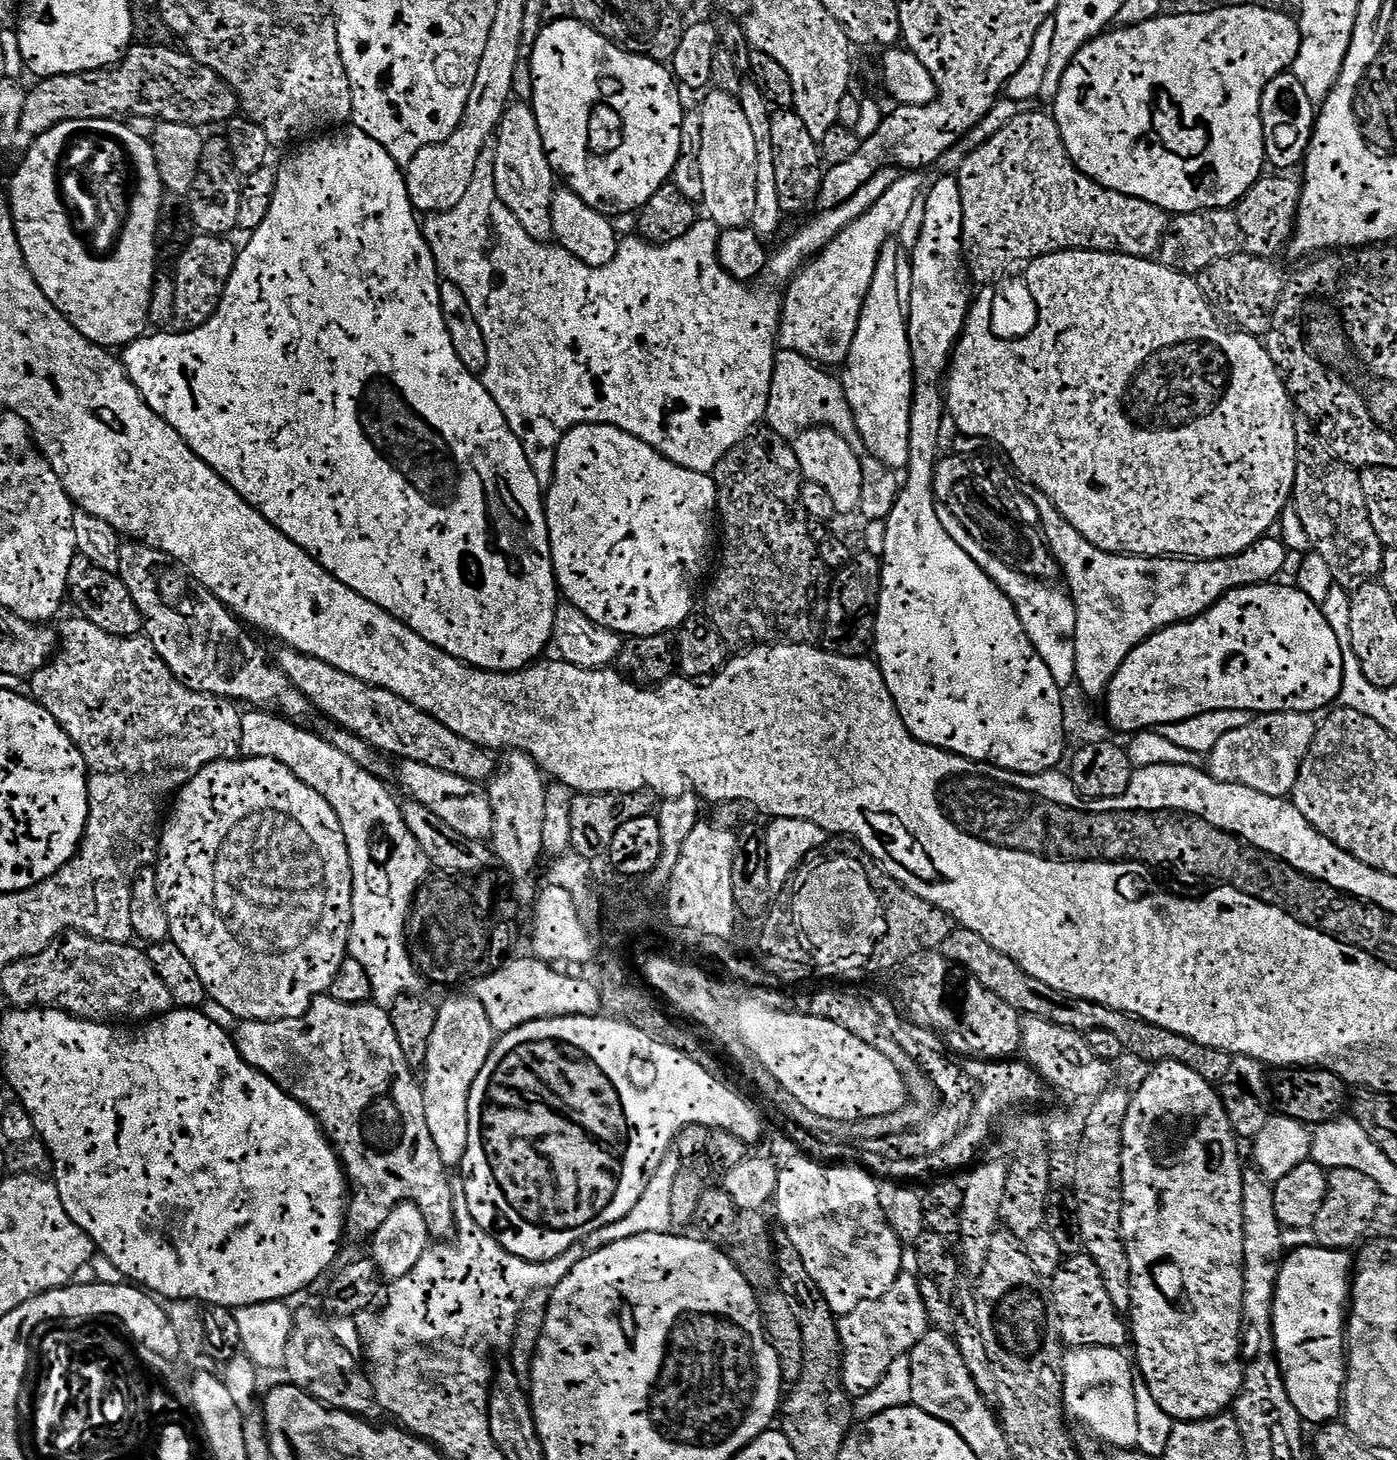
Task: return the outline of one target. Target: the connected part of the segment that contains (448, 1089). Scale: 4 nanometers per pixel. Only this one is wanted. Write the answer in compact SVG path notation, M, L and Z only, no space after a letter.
M475 995L456 996L436 1009L436 1021L433 1033L428 1040L428 1049L422 1069L422 1087L424 1089L424 1105L426 1106L426 1126L430 1126L430 1134L434 1138L434 1146L438 1146L438 1154L442 1158L445 1169L452 1170L464 1157L468 1141L468 1099L470 1090L482 1070L486 1066L486 1058L492 1053L494 1029L482 1002Z

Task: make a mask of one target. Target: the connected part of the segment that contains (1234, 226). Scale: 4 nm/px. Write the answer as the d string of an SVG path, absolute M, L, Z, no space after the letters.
M1205 210L1202 212L1185 212L1169 219L1168 229L1160 239L1159 263L1173 268L1176 272L1199 274L1210 262L1218 262L1218 258L1233 256L1241 251L1242 237L1240 223L1232 210Z

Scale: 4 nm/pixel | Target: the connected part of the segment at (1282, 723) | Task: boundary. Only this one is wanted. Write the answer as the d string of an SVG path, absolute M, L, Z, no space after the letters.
M1266 712L1253 715L1248 726L1232 730L1219 738L1218 744L1214 746L1212 752L1207 753L1207 771L1216 780L1221 780L1227 784L1241 784L1267 796L1287 797L1298 776L1300 763L1304 761L1308 747L1312 745L1312 740L1316 736L1318 724L1317 721L1312 720L1315 719L1307 712Z

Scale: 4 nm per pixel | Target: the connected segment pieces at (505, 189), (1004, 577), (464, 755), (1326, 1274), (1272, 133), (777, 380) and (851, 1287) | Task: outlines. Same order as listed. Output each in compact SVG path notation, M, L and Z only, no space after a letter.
M509 103L505 108L500 119L500 127L494 133L497 193L504 205L514 214L514 218L518 218L522 230L530 234L530 238L548 242L553 239L552 198L557 191L558 184L554 179L548 155L544 152L542 134L538 134L538 122L532 112L531 103L516 103Z
M940 506L937 507L938 522L978 562L978 566L992 579L1000 589L1010 598L1010 602L1016 608L1018 618L1030 638L1030 642L1036 647L1037 654L1046 662L1046 670L1054 678L1054 682L1061 686L1070 685L1076 678L1076 655L1074 654L1074 630L1076 629L1076 608L1072 605L1071 599L1063 591L1051 588L1045 581L1040 578L1033 578L1017 569L1012 568L1009 564L1003 564L998 557L990 554L974 538L970 538L967 530L956 521L956 516L950 509Z
M284 646L279 650L280 653L275 653L274 663L284 671L286 678L290 678L290 682L294 682L298 691L312 703L313 709L321 717L350 730L355 736L362 738L381 753L400 760L422 762L422 766L434 766L434 770L446 770L446 774L454 774L458 778L477 782L491 780L497 771L497 761L492 761L493 753L489 749L482 748L480 745L454 734L454 730L450 730L430 714L418 710L418 706L398 698L398 694L390 694L390 690L382 690L378 686L362 682L358 678L330 666L330 662L322 662L313 656L303 656L301 652L293 648Z
M1311 1247L1296 1248L1293 1252L1291 1249L1280 1261L1272 1299L1270 1338L1276 1343L1274 1356L1291 1411L1301 1421L1321 1426L1335 1421L1342 1412L1346 1371L1344 1330L1354 1260L1344 1250Z
M1291 71L1280 72L1266 82L1260 95L1260 121L1264 135L1264 158L1276 168L1292 168L1306 155L1306 145L1314 127L1314 104Z
M777 351L772 385L768 395L767 427L785 438L799 437L809 428L832 428L843 440L853 446L860 444L854 414L844 397L839 379L827 376L821 365L797 352Z
M804 1154L795 1155L778 1168L778 1186L774 1197L776 1216L793 1244L789 1245L802 1265L803 1275L812 1279L809 1281L822 1294L832 1313L840 1318L851 1317L855 1308L891 1293L894 1282L902 1276L900 1267L904 1264L905 1249L890 1222L886 1222L886 1214L878 1202L880 1184L876 1176L860 1166L829 1166Z

